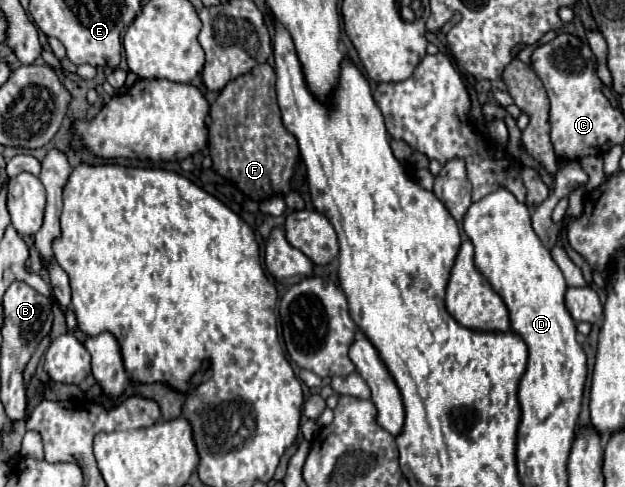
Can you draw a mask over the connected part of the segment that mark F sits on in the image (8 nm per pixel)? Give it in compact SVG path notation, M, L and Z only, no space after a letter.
M263 63L227 83L209 113L209 151L213 169L237 183L253 201L265 201L289 193L289 181L297 163L297 139L285 129L275 95L275 71Z

